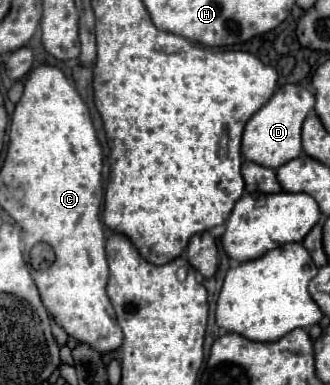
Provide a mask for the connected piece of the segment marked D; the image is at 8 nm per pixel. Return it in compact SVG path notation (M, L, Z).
M298 84L280 86L274 92L274 96L246 122L242 134L244 158L260 166L268 166L272 170L280 168L284 162L290 162L292 158L298 158L302 154L302 144L300 144L302 122L312 108L314 108L314 96L306 88Z

